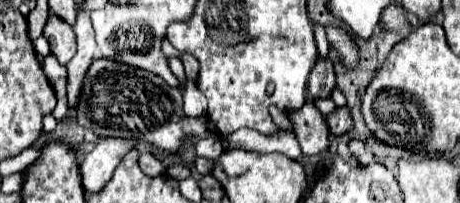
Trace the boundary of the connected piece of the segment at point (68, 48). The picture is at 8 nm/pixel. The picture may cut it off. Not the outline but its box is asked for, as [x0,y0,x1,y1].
[43,16,77,64]

